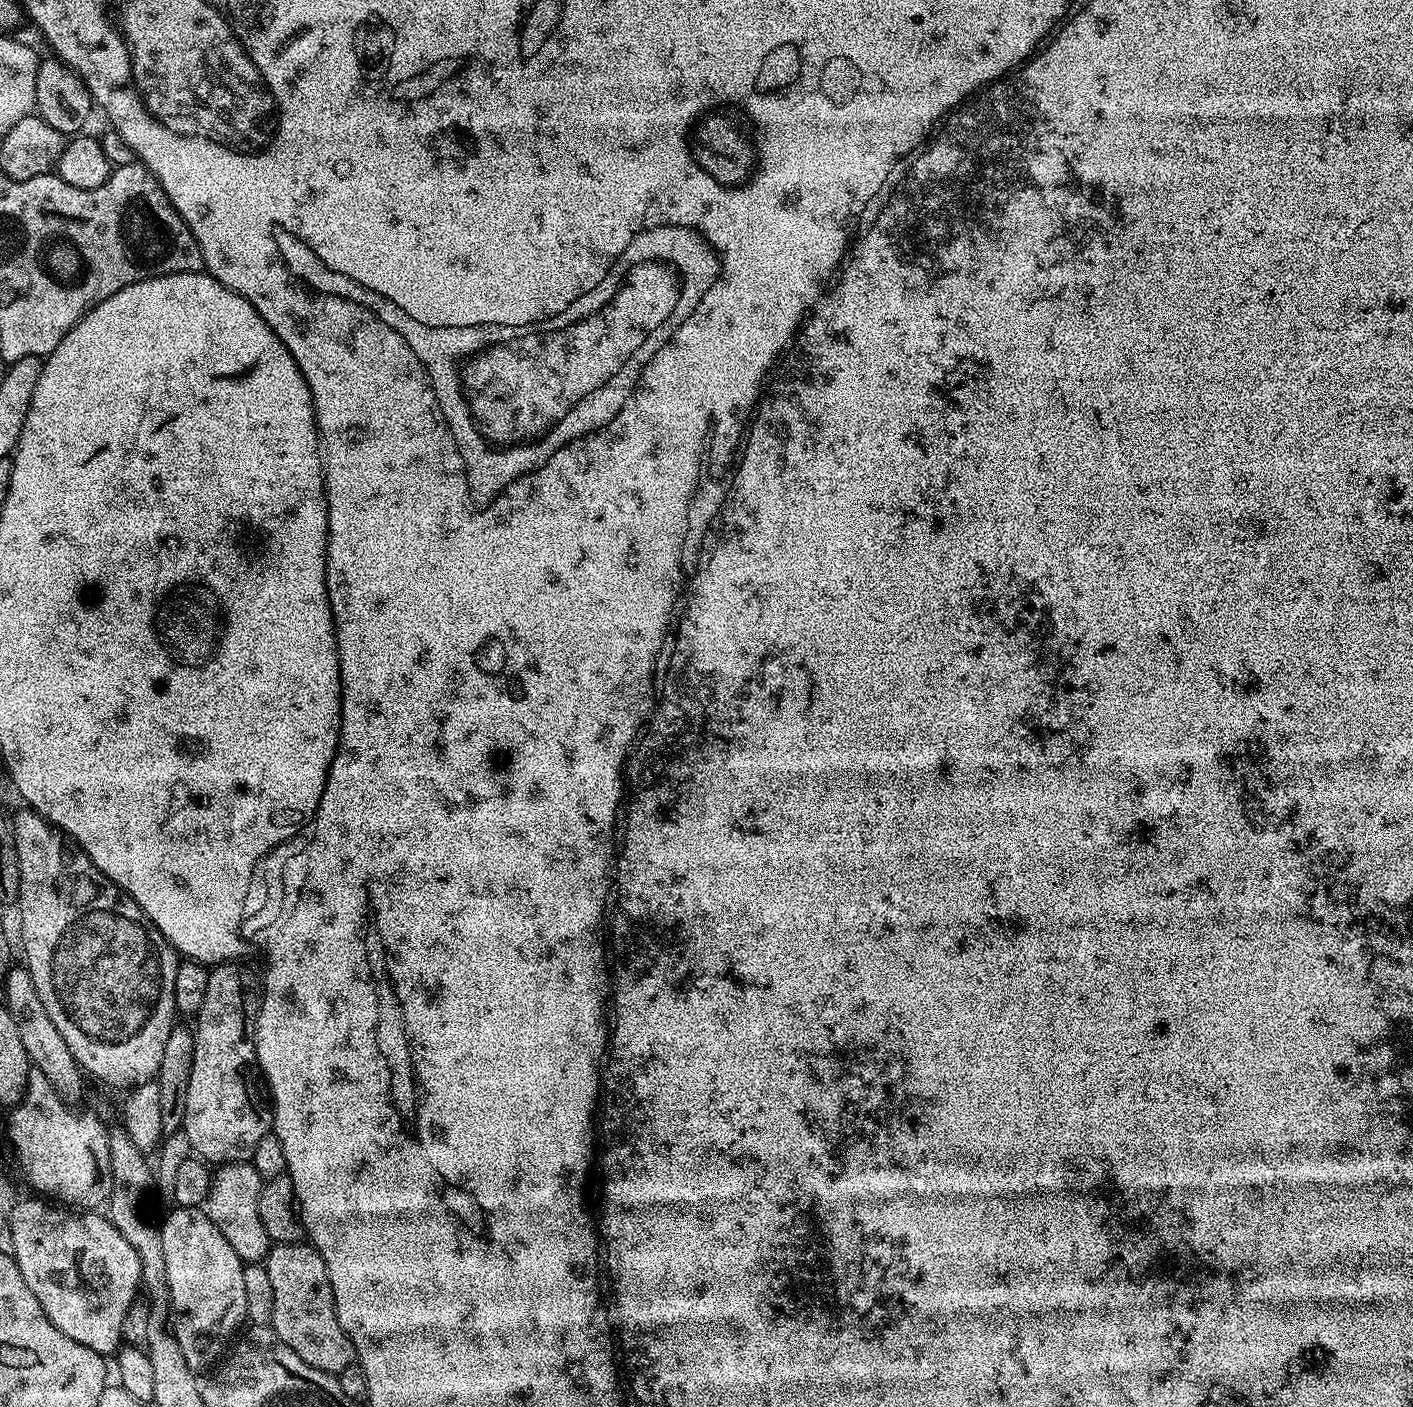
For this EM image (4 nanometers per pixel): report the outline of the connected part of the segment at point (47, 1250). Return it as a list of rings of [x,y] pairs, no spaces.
[[[17,1199],[10,1214],[10,1234],[14,1238],[11,1255],[18,1270],[50,1322],[66,1338],[90,1346],[99,1356],[111,1357],[124,1340],[122,1318],[126,1318],[126,1310],[142,1288],[138,1254],[118,1234],[107,1215],[92,1210],[69,1214],[43,1199],[35,1199]]]

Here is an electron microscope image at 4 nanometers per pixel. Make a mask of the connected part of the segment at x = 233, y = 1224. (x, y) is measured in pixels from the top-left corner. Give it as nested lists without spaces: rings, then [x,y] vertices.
[[[255,1163],[221,1164],[215,1169],[210,1194],[205,1198],[202,1211],[222,1230],[222,1238],[230,1242],[234,1254],[245,1264],[258,1264],[267,1261],[268,1251],[274,1246],[258,1218],[258,1194],[262,1194],[265,1177],[255,1168]]]

